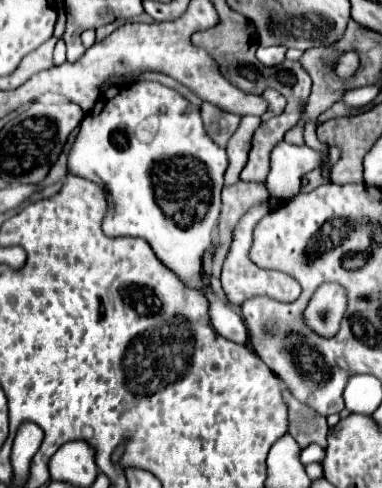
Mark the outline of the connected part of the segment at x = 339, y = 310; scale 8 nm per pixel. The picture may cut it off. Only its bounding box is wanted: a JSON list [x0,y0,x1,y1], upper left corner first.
[305,284,347,336]

